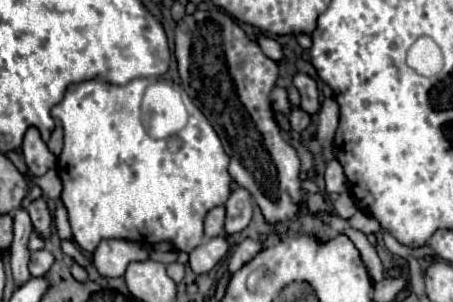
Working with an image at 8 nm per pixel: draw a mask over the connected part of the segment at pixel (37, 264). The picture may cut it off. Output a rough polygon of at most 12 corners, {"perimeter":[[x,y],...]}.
{"perimeter":[[49,250],[31,252],[29,272],[45,276],[53,266]]}

